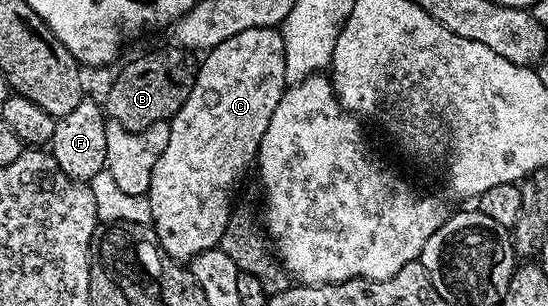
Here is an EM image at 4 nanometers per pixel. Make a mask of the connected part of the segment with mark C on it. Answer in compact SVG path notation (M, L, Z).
M257 27L256 29L244 29L244 33L236 33L228 37L220 45L210 48L205 52L203 61L197 68L194 76L194 84L184 101L184 105L177 111L173 119L169 120L170 132L168 133L168 146L164 153L160 153L160 161L156 161L156 169L152 169L152 181L148 198L150 201L150 217L152 230L157 238L159 247L171 260L189 261L196 258L200 253L215 250L224 237L225 227L229 223L232 214L230 198L234 195L234 186L246 175L246 170L251 170L252 164L258 157L258 146L264 137L264 129L268 129L268 121L272 121L272 113L276 113L276 105L280 105L280 97L285 93L288 84L284 75L284 41L281 30L272 27Z

